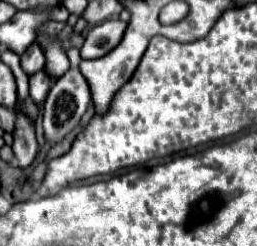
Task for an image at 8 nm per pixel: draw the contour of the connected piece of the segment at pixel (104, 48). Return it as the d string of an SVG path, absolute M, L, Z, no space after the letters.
M106 20L90 28L90 32L86 34L86 42L80 50L80 56L92 60L92 58L100 58L108 54L122 40L124 28L126 28L126 22L122 20Z

